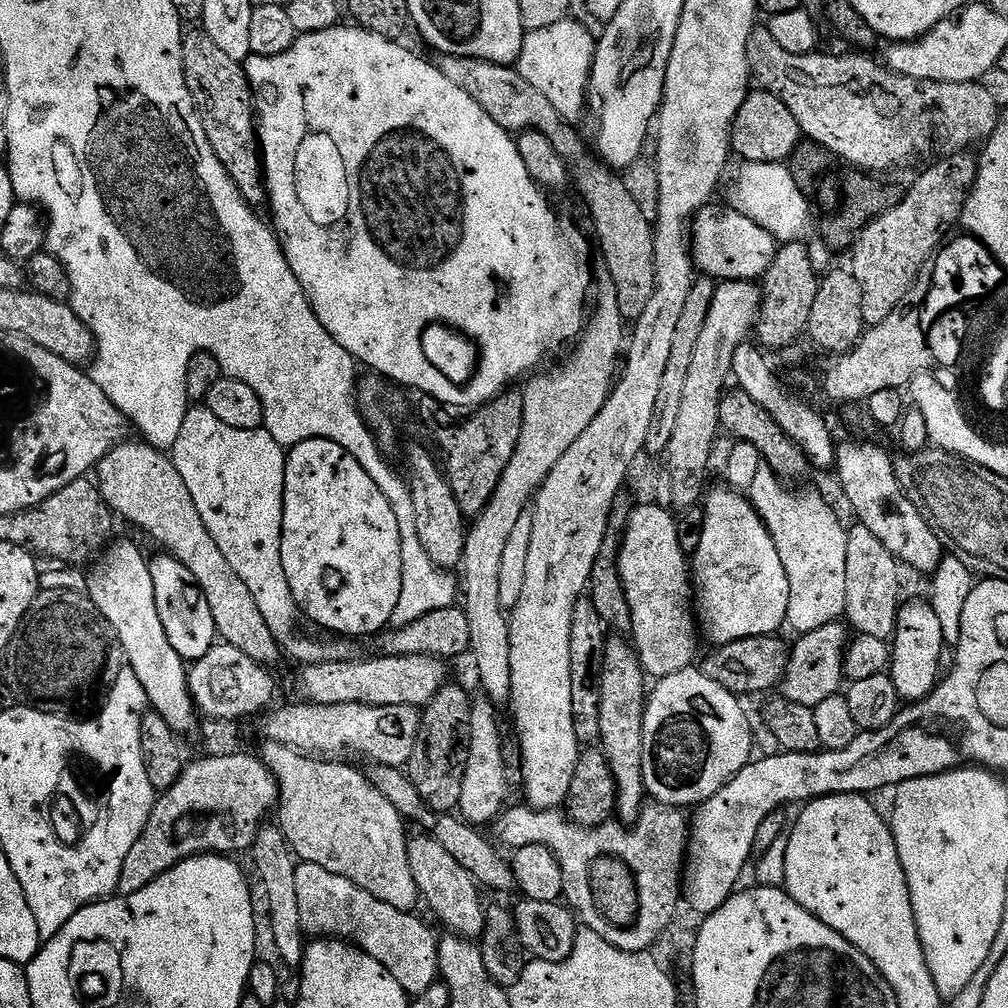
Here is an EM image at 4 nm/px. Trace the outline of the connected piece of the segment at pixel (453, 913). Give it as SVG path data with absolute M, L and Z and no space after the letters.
M427 834L413 835L407 846L407 857L421 899L428 904L439 920L453 935L476 940L484 933L485 907L482 906L481 889L468 871L458 865L442 845Z

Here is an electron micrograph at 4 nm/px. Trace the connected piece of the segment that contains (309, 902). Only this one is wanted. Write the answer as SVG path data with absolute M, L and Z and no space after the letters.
M297 863L294 887L298 894L298 911L305 933L312 938L331 938L355 944L374 958L402 986L409 997L430 990L440 975L437 933L432 933L412 912L394 910L386 902L378 902L374 894L366 894L354 882L317 864Z

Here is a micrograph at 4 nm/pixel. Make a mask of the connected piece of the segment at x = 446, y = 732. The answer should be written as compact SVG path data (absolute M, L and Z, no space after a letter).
M455 682L445 684L444 689L423 709L416 745L406 765L410 782L414 782L414 790L422 794L422 802L441 814L455 813L460 807L462 778L466 778L466 762L470 758L473 703L473 697L468 697L466 689L459 688Z

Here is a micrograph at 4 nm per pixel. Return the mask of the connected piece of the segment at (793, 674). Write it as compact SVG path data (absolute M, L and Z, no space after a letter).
M841 621L810 630L799 637L795 645L791 645L788 654L788 666L784 679L778 685L781 697L790 702L798 702L798 706L815 709L827 698L837 695L844 684L844 658L847 647L851 643L849 627Z

